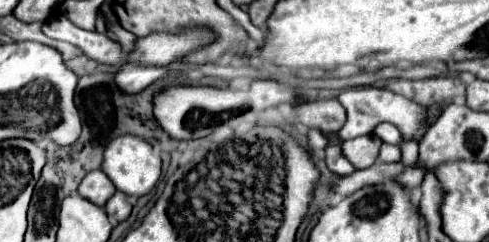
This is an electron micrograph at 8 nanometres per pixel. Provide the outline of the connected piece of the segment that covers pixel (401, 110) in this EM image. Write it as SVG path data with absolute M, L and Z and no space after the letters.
M365 87L365 89L345 89L341 95L339 95L339 103L347 109L347 123L339 129L337 137L341 137L341 141L347 141L347 139L355 139L359 135L371 135L373 129L387 121L387 123L393 123L405 141L416 141L419 143L425 135L425 131L429 129L429 109L419 105L419 103L413 103L389 89L377 89L377 87Z

